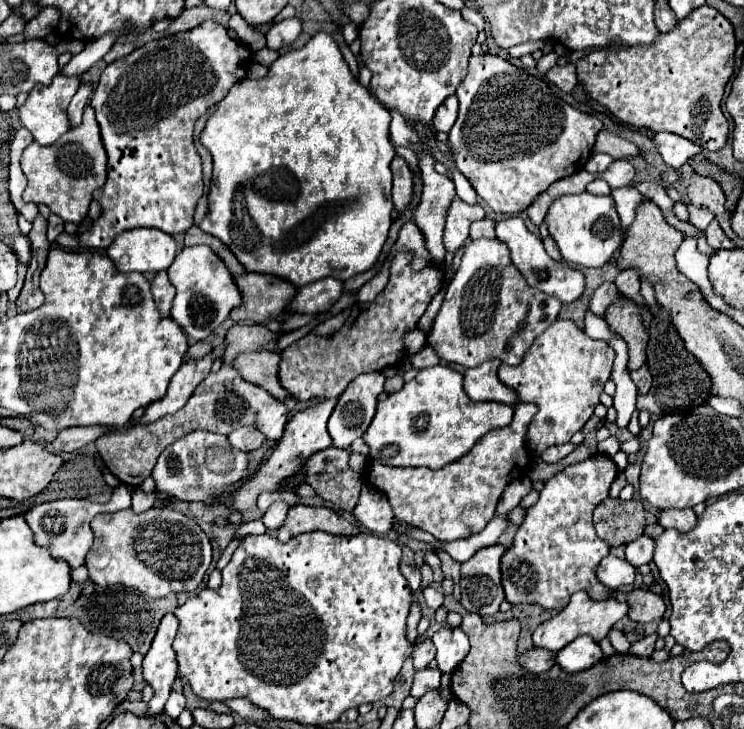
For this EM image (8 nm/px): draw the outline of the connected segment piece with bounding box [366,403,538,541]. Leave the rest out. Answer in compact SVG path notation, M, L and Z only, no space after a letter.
M516 403L514 419L508 427L490 431L468 455L438 471L428 467L386 467L370 461L366 467L366 483L388 497L396 521L428 531L440 541L476 535L494 517L504 487L518 475L518 455L530 453L526 447L526 433L536 413L538 407L534 403Z

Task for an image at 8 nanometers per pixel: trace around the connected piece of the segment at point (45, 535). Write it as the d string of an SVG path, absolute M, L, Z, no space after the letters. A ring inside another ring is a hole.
M118 485L113 490L110 501L106 505L92 503L88 499L60 499L60 501L50 501L32 507L24 517L30 529L36 535L36 541L48 549L52 557L66 559L70 567L80 567L84 565L84 557L92 547L92 533L90 533L90 521L98 513L113 513L130 507L130 489L126 485Z

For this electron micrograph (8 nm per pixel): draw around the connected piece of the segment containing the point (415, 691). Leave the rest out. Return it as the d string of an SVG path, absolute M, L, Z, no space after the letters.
M420 669L420 671L416 671L410 695L420 699L424 693L438 689L440 687L440 675L442 675L440 669Z

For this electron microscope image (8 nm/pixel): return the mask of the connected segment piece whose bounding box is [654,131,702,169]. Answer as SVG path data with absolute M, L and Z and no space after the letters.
M656 133L654 135L654 143L662 155L662 159L672 167L672 169L680 169L690 157L702 153L702 147L676 135L676 133Z

